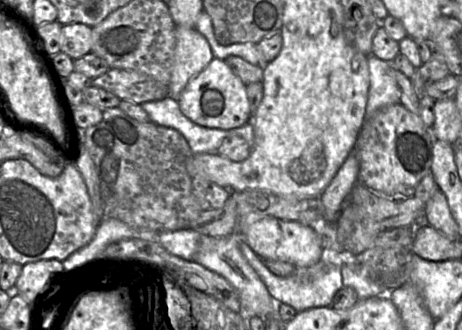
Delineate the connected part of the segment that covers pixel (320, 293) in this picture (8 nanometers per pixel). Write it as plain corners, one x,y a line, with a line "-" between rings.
239,240
239,249
247,262
265,284
270,295
279,301
293,307
297,313
316,307
328,307
335,293
343,287
341,264
322,261
309,267
295,267
287,277
276,276
264,265
264,261
244,242

